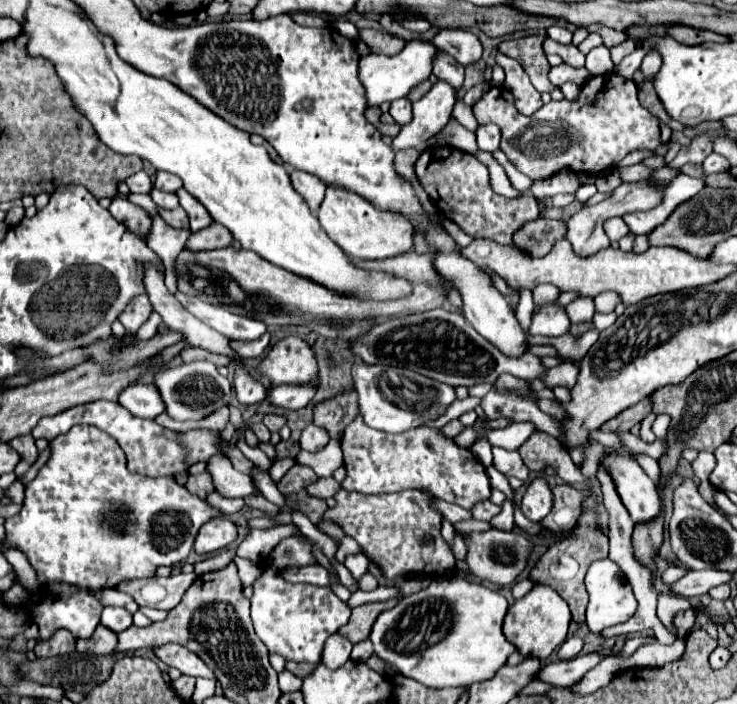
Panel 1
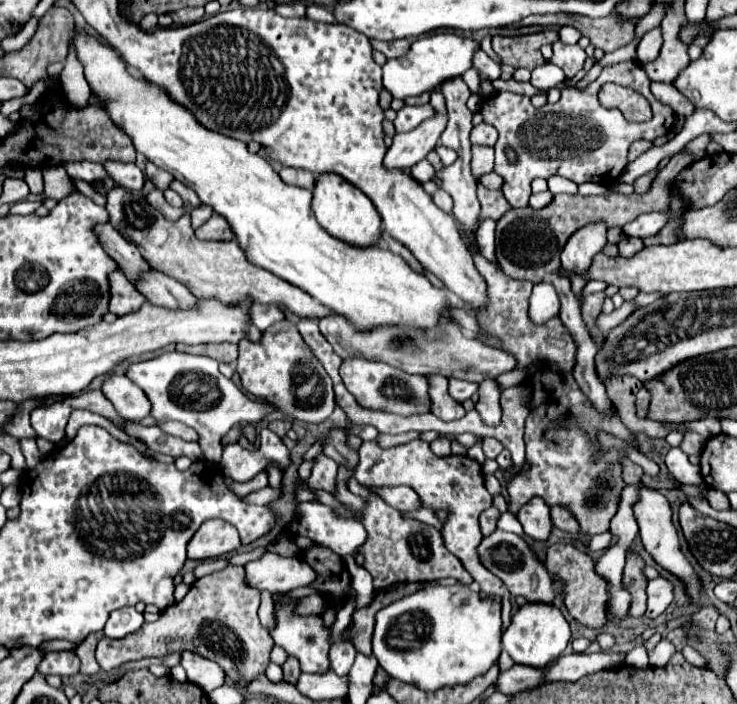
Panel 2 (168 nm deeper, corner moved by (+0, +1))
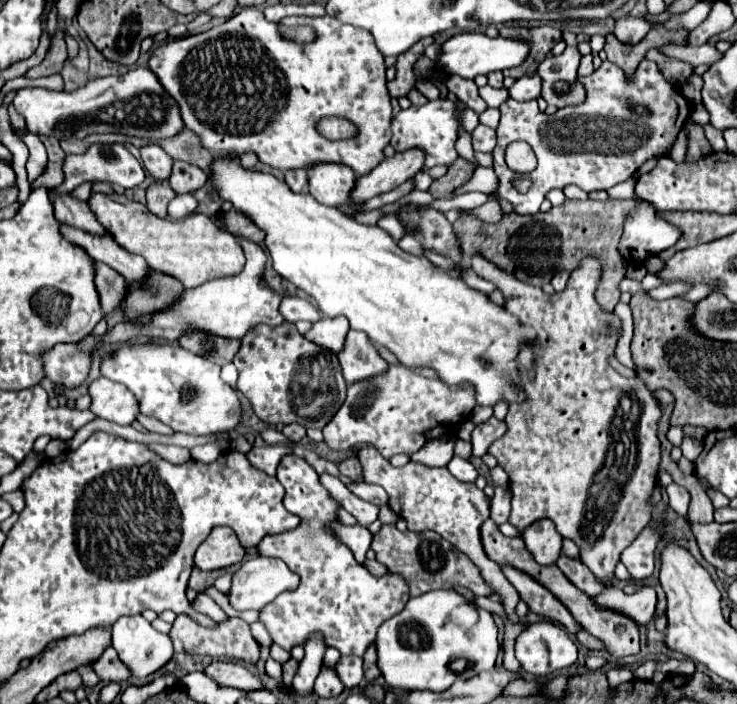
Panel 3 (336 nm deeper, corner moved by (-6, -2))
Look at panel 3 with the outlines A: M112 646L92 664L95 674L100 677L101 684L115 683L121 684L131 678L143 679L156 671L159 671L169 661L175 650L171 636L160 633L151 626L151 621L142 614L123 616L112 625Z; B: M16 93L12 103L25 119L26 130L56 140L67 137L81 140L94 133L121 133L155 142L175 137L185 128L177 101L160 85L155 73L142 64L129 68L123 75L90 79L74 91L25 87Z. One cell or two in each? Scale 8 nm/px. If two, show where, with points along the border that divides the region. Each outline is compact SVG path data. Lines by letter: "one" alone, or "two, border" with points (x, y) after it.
A: two, border (113, 646), (116, 655), (128, 670), (130, 678)
B: one

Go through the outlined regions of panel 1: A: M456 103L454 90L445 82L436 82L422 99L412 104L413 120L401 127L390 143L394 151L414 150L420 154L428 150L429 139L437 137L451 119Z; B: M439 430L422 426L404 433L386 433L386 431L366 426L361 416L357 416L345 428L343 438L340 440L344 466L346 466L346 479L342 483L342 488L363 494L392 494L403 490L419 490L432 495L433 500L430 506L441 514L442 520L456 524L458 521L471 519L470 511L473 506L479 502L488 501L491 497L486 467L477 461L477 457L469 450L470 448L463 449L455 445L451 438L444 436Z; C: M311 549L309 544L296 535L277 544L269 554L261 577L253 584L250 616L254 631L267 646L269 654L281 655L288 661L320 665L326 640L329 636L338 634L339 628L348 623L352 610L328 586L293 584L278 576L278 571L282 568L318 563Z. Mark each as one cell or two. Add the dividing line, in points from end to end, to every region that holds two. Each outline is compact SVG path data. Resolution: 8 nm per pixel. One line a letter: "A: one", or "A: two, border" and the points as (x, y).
A: one
B: two, border (433, 499), (435, 497), (455, 503), (469, 512)
C: one

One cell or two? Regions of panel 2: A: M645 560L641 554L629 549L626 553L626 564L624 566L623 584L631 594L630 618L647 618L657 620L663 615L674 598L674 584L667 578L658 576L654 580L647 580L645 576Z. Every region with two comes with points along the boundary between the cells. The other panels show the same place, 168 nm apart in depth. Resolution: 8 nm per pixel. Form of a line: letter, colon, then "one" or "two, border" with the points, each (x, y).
A: two, border (649, 580), (645, 585), (646, 609), (644, 617)

